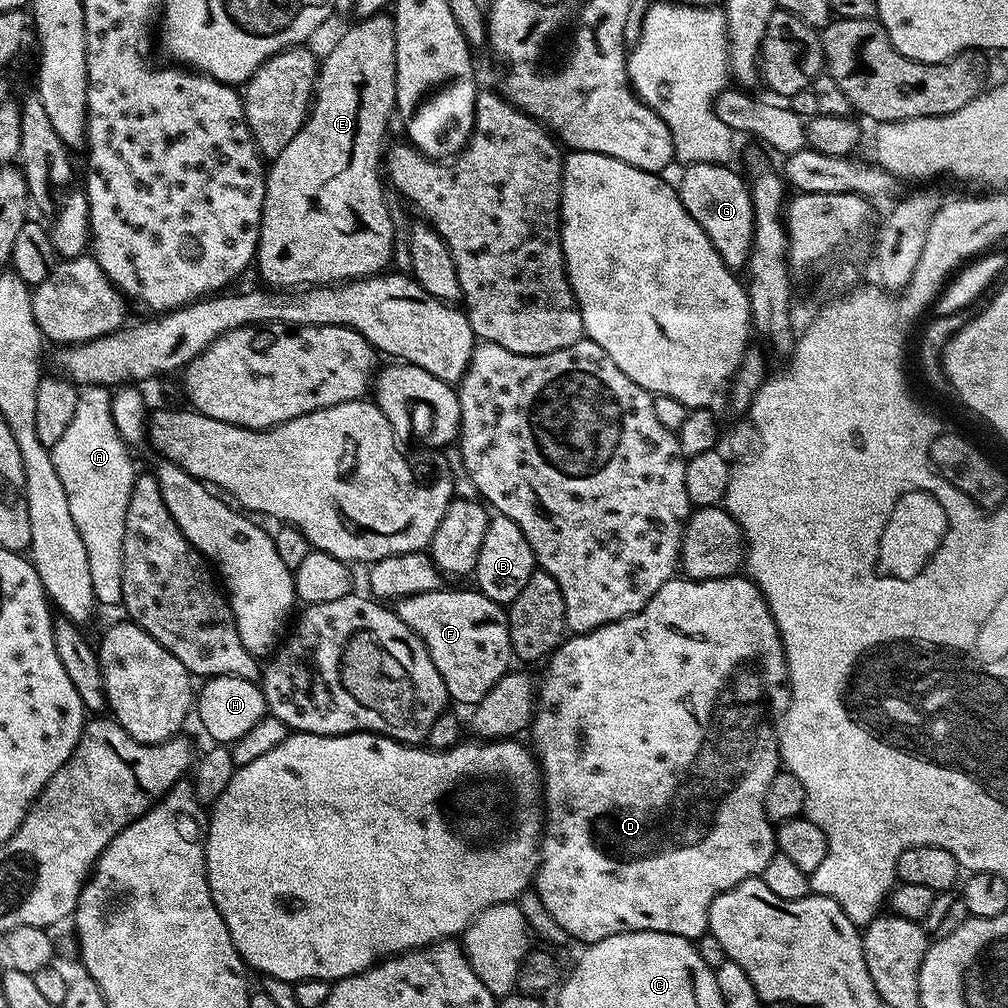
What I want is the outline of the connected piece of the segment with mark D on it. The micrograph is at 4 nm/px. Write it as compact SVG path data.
M737 574L727 576L721 580L690 580L687 578L673 578L646 602L646 606L641 612L635 612L632 616L627 616L621 620L610 622L601 628L595 628L593 632L582 632L572 634L561 643L560 647L547 657L546 665L548 669L544 672L544 681L539 681L538 695L534 700L534 715L530 723L530 748L534 753L539 765L542 777L542 808L546 815L542 820L542 835L540 838L540 863L536 866L534 877L534 892L540 895L540 904L548 911L548 916L565 932L568 936L573 936L576 940L581 940L581 945L587 946L597 944L602 938L610 938L614 934L623 932L665 932L666 934L678 934L682 938L696 942L700 937L708 932L708 911L710 902L718 898L726 890L738 886L743 880L763 877L766 870L766 862L778 851L776 846L776 828L773 821L768 819L766 810L766 790L770 782L775 778L778 769L781 767L780 748L778 747L778 721L788 711L792 690L788 686L788 663L784 653L784 643L780 637L778 626L770 614L764 595L760 593L760 587L749 580L747 575Z

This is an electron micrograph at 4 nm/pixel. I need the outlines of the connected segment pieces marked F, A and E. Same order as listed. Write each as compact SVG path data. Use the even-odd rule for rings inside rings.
M478 590L448 591L405 596L394 611L426 646L449 697L460 704L474 706L509 671L511 664L508 663L513 663L508 613Z
M102 384L81 387L74 416L50 451L54 470L58 470L58 478L62 478L66 490L66 502L70 502L74 526L78 526L82 546L86 546L90 586L94 586L94 594L101 605L116 606L122 598L122 538L126 506L130 502L130 490L138 468L132 465L129 445L120 436L112 417L112 397L113 393Z
M377 14L355 23L329 50L328 57L323 57L308 118L266 172L255 263L260 264L260 276L268 283L265 285L280 290L375 276L387 269L384 267L392 256L396 228L392 225L391 210L384 205L382 153L386 148L383 140L388 119L394 116L396 107L396 22L391 15Z

